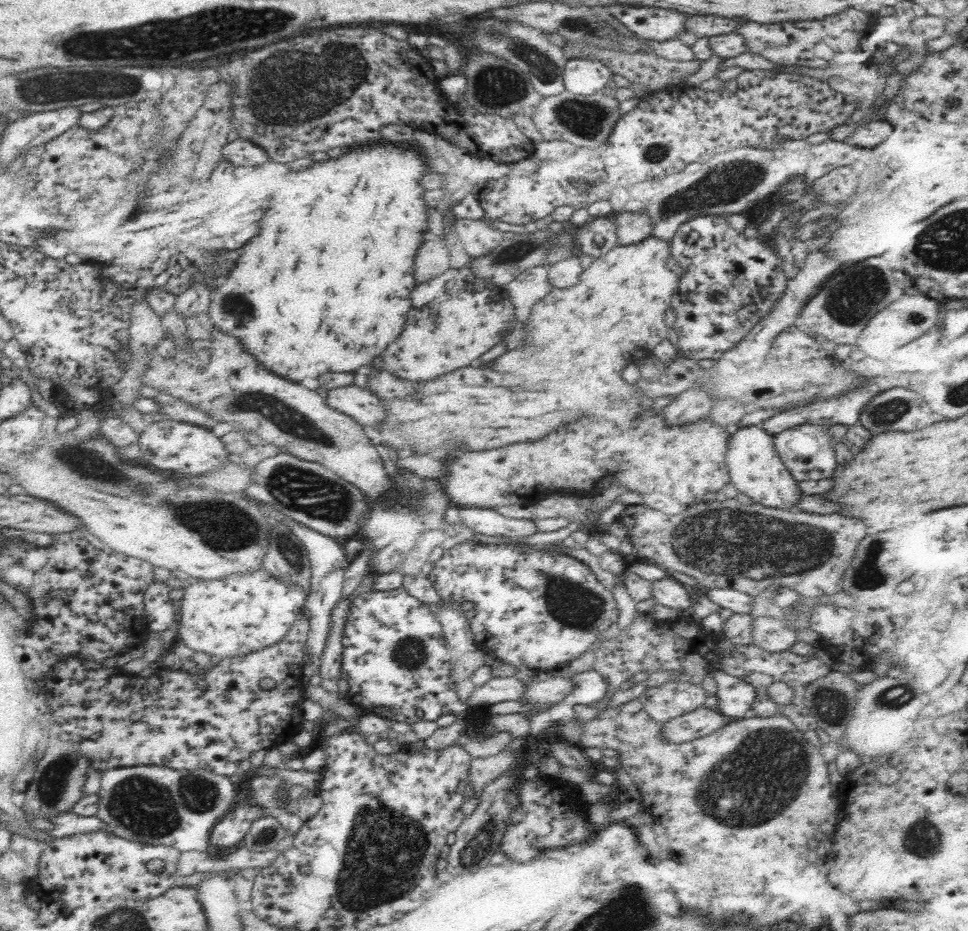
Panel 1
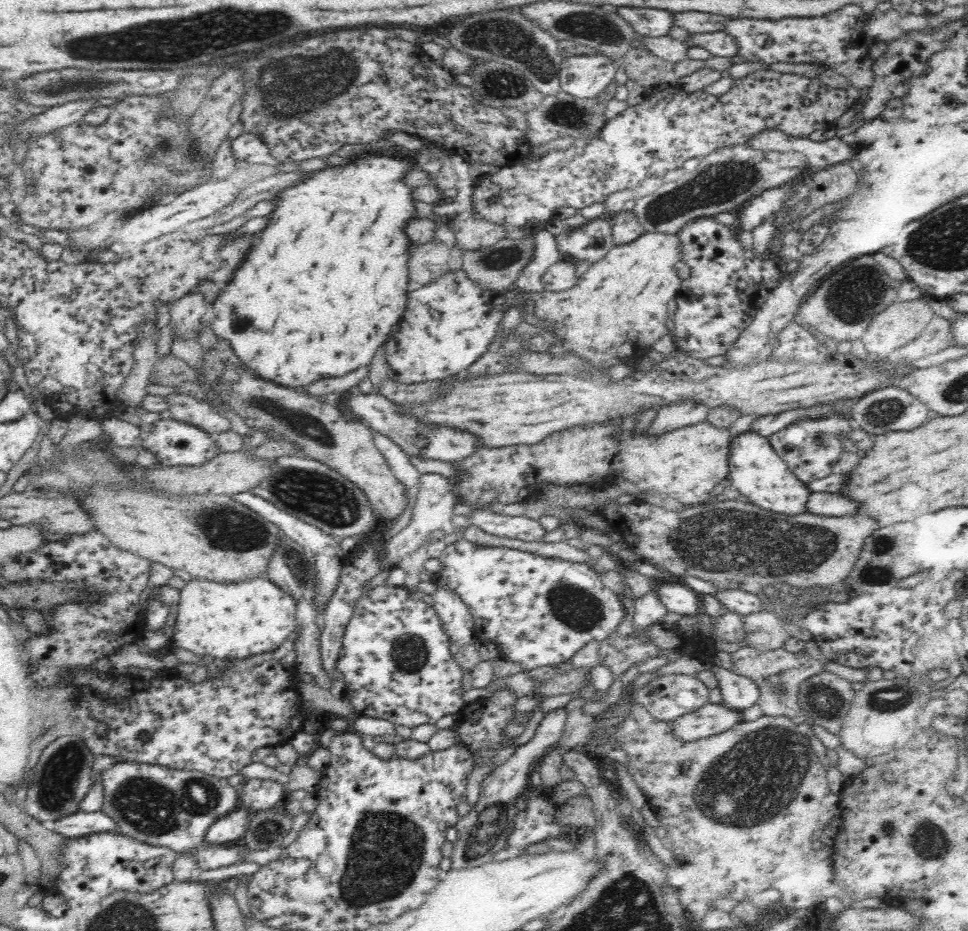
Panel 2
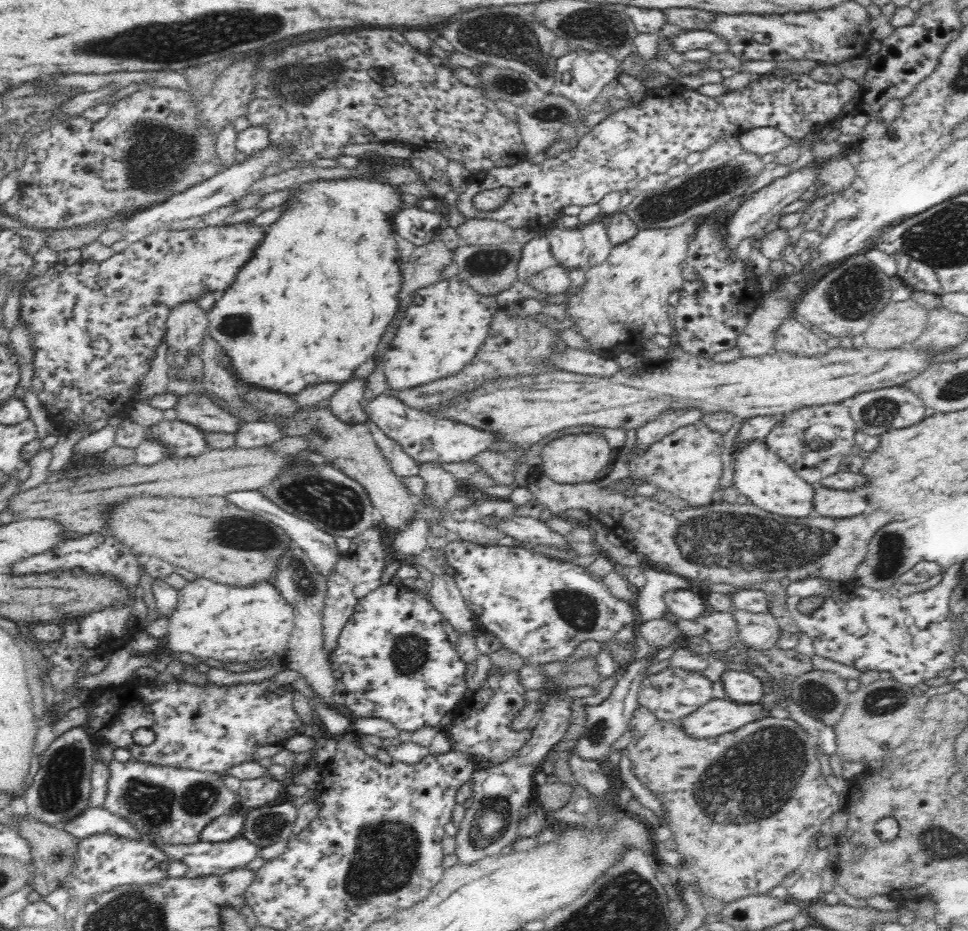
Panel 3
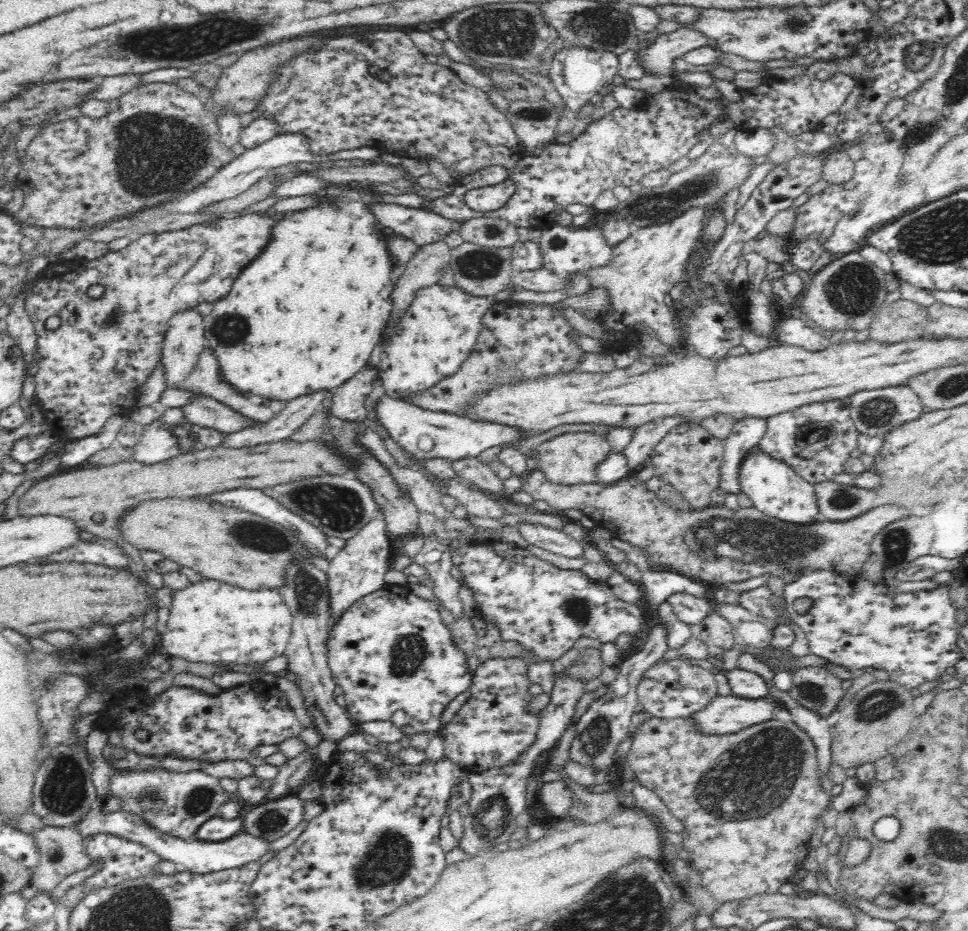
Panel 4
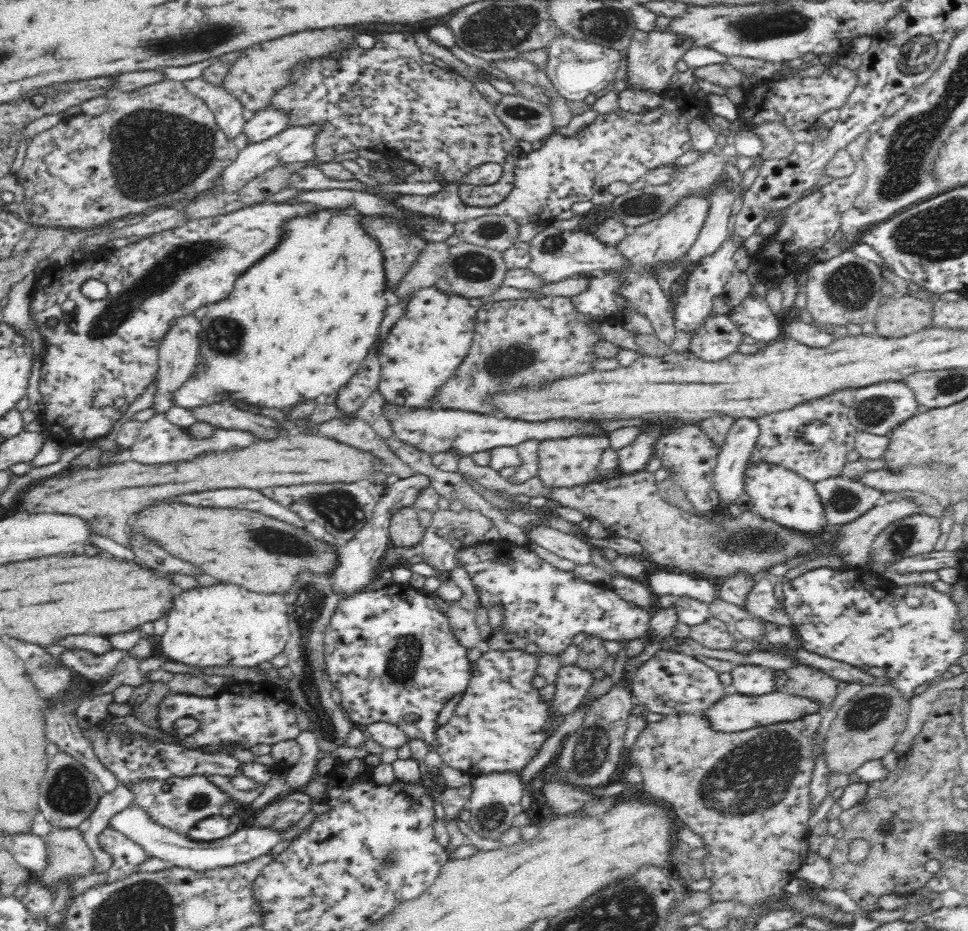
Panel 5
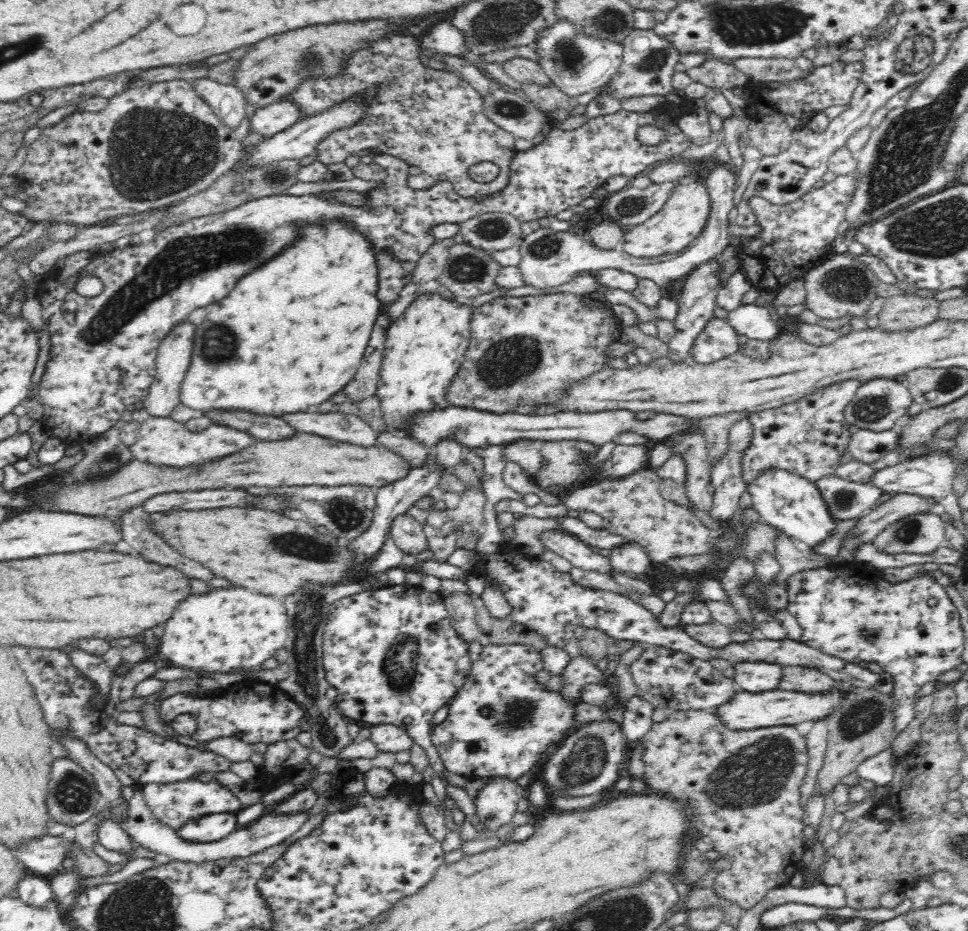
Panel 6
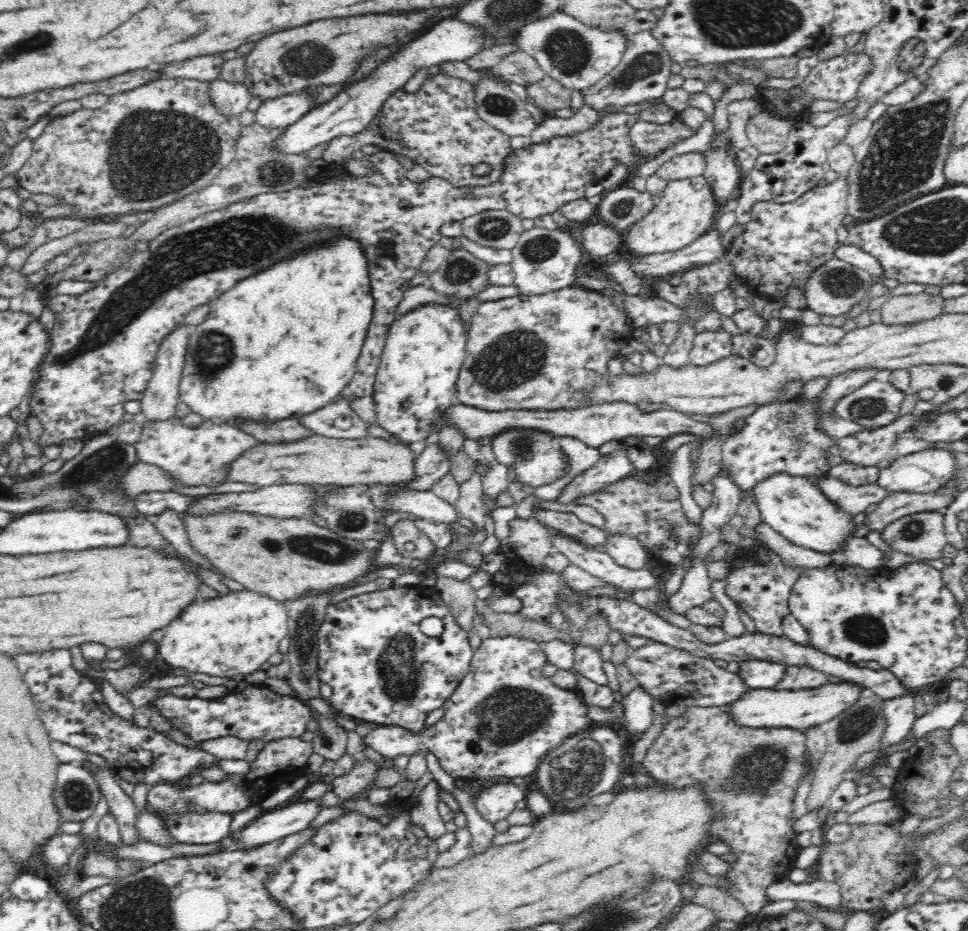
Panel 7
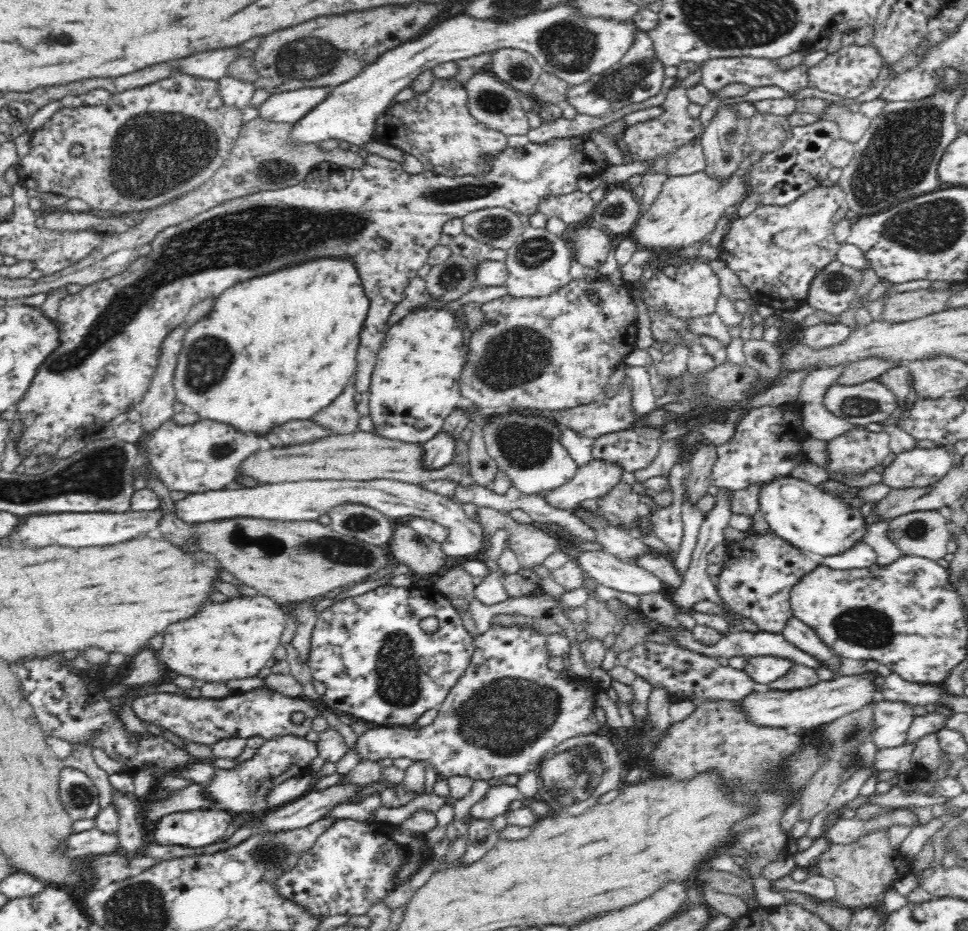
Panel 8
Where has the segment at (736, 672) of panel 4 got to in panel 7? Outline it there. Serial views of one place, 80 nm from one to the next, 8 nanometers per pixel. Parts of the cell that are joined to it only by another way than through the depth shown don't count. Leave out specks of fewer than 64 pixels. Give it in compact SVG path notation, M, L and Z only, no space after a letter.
M762 660L742 662L739 665L737 674L742 678L748 690L776 688L775 684L782 680L787 668L784 664Z

